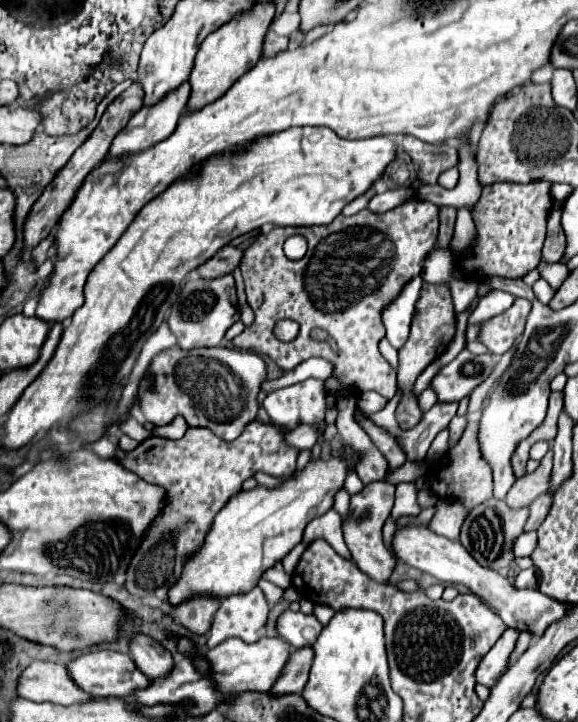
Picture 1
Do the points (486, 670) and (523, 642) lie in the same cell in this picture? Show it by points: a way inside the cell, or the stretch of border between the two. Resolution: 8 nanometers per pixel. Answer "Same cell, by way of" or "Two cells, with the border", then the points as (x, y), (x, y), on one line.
Two cells, with the border (508, 667), (508, 660), (510, 658), (510, 654), (513, 652), (515, 648), (520, 632)

